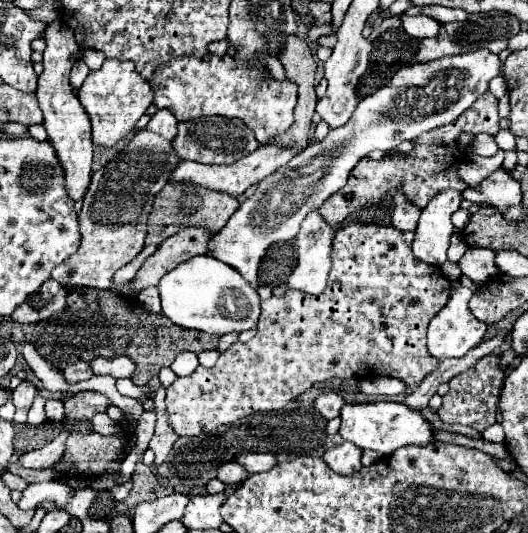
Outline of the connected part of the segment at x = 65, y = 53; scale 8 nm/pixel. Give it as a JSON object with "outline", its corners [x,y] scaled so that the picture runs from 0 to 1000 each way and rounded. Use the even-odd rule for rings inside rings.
{"outline":[[[100,39],[81,58],[85,96],[81,96],[81,137],[74,141],[70,186],[85,220],[81,238],[89,242],[93,265],[112,295],[112,306],[123,321],[123,351],[138,377],[153,377],[169,340],[172,340],[172,306],[176,306],[176,265],[172,265],[172,231],[161,205],[150,197],[146,174],[131,156],[131,133],[150,107],[150,88],[142,81],[138,58],[119,39]]]}

